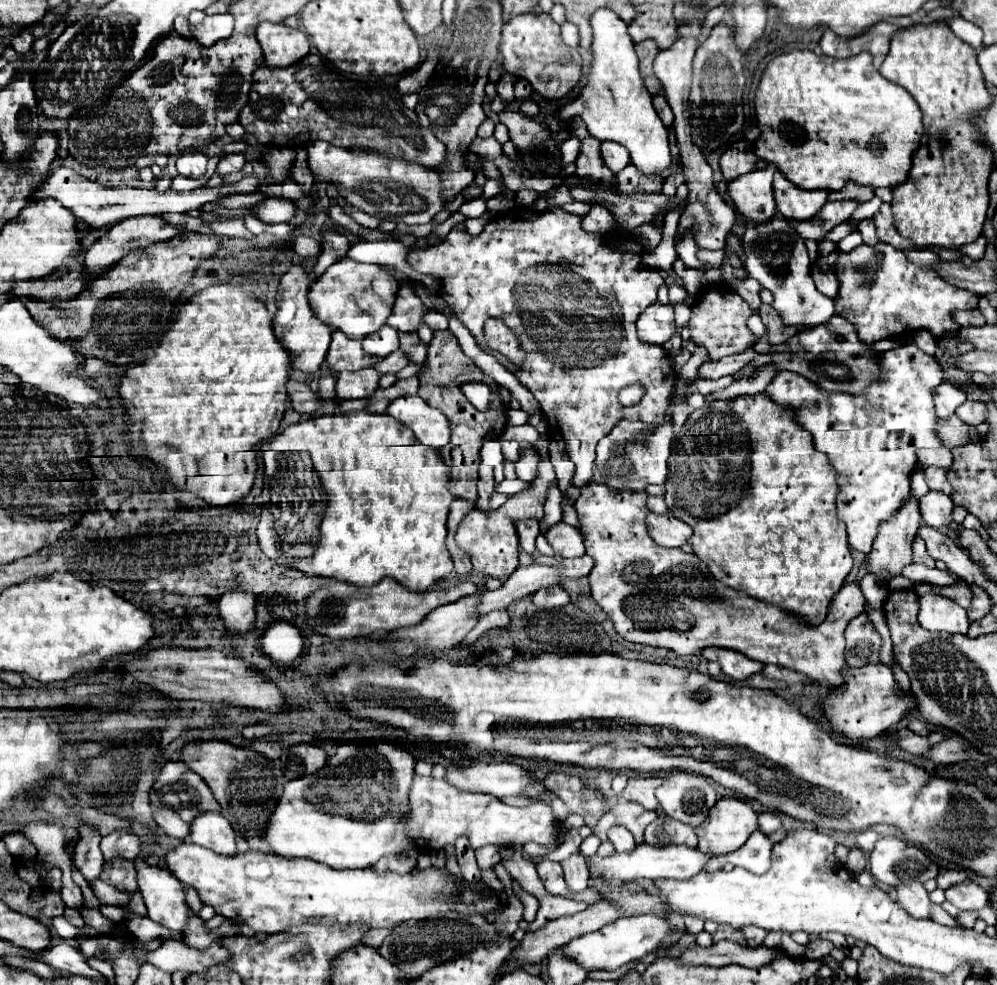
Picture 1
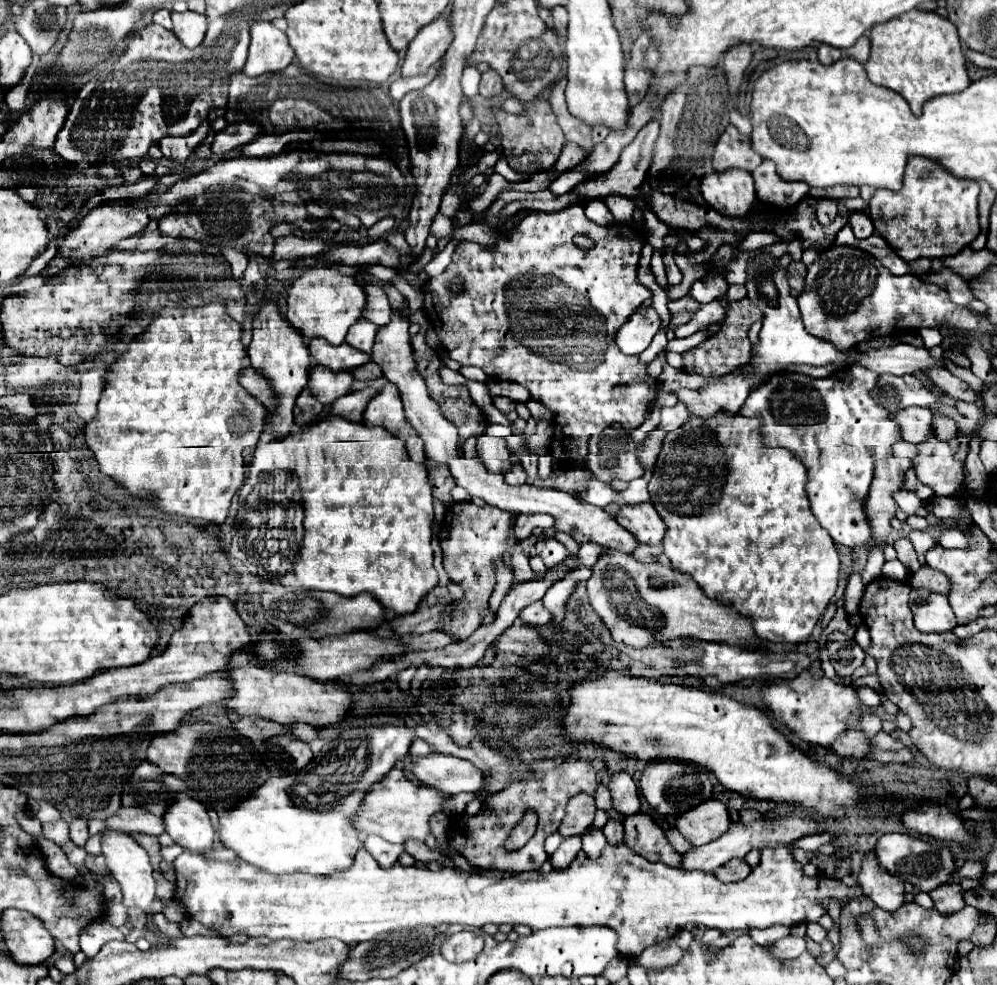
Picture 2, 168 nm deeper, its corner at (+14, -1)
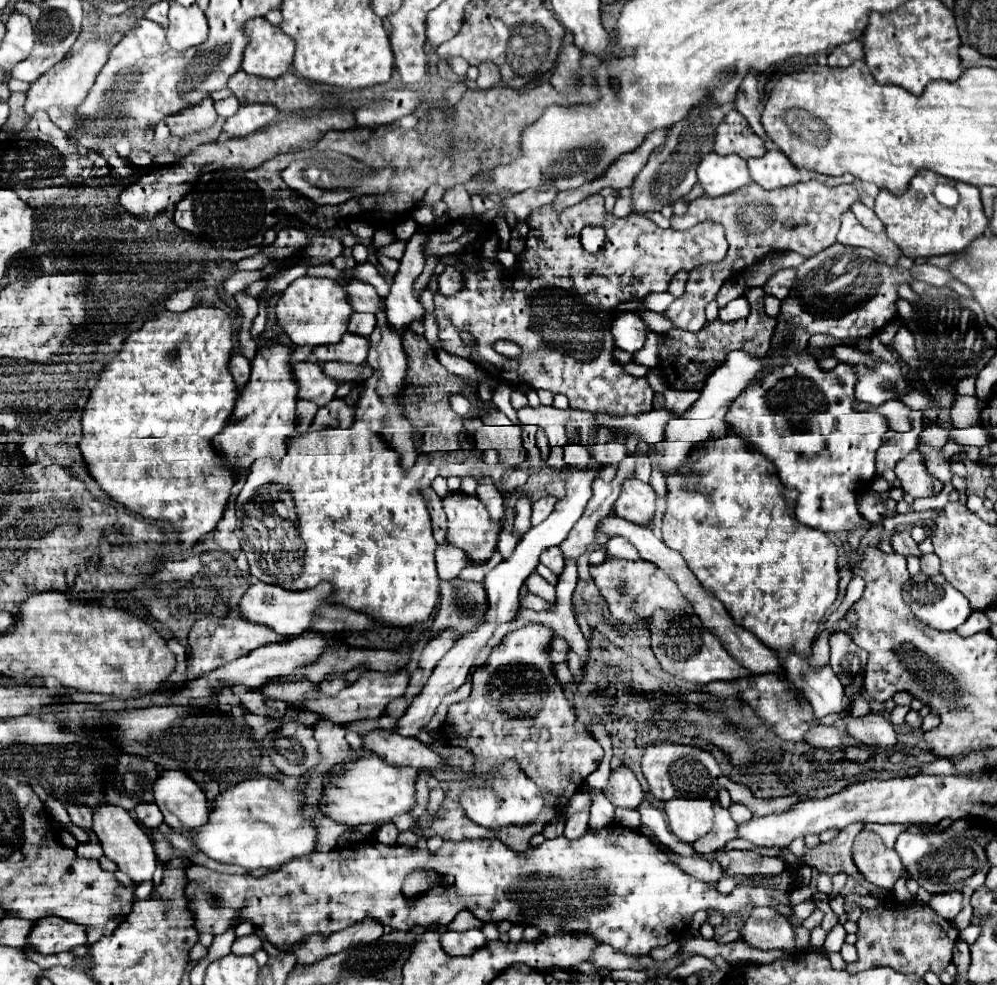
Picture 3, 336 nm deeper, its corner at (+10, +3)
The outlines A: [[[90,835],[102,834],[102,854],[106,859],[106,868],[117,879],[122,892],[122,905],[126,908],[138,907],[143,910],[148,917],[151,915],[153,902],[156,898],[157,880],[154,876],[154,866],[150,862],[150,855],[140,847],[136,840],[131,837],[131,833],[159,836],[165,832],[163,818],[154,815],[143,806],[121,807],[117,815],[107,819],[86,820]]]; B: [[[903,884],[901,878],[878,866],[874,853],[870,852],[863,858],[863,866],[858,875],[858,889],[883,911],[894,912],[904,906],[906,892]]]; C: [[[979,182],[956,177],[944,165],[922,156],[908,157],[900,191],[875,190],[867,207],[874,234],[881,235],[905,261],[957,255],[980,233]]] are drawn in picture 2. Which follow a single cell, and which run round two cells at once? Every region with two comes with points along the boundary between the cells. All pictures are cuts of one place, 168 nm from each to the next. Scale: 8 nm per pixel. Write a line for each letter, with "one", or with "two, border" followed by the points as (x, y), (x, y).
A: two, border (101, 833), (104, 830), (120, 830), (130, 834)
B: one
C: one

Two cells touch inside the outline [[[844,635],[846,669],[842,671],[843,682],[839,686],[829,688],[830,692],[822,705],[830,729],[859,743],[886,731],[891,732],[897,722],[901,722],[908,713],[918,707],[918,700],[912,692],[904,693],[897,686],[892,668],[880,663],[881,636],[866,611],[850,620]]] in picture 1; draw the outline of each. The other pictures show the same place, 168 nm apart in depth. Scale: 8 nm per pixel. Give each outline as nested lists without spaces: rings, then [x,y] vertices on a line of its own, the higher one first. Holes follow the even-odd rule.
[[[866,611],[850,620],[844,635],[846,667],[862,667],[871,663],[880,663],[881,636]]]
[[[882,663],[843,669],[842,684],[830,687],[830,692],[822,702],[830,729],[859,743],[886,731],[891,732],[897,722],[901,722],[908,713],[918,707],[915,695],[912,692],[904,693],[897,686],[891,669]]]

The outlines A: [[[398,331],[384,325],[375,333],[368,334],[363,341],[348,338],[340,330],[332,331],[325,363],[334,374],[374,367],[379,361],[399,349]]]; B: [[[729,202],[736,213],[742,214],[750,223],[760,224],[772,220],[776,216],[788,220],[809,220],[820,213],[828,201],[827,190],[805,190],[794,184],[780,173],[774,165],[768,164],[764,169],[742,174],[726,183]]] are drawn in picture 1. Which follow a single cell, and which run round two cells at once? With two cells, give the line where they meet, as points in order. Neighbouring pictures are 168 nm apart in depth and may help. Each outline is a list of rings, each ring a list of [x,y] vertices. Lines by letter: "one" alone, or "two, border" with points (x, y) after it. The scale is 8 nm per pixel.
A: two, border (362, 341), (361, 346), (368, 353), (382, 358)
B: two, border (777, 168), (772, 181), (777, 215)

